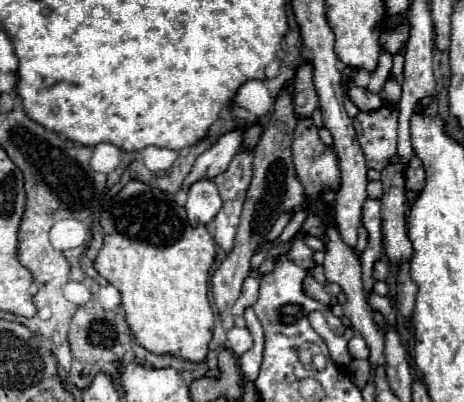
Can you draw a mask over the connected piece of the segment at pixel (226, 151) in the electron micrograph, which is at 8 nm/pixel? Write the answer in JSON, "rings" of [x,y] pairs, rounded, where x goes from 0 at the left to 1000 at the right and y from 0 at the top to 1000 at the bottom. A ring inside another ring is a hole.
{"rings":[[[500,326],[478,336],[453,371],[444,371],[418,405],[409,435],[392,455],[392,475],[405,475],[418,450],[435,450],[435,440],[461,445],[470,430],[483,430],[500,400],[500,391],[517,376],[522,326]]]}

